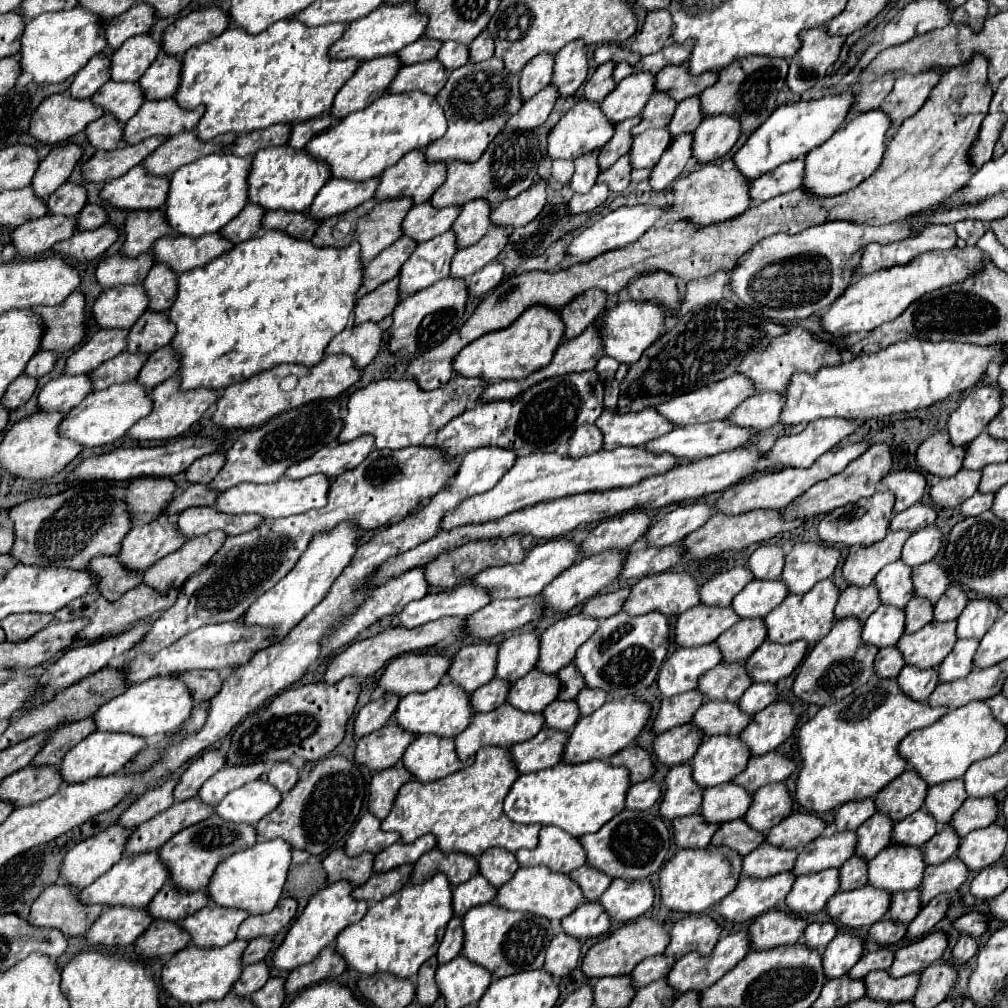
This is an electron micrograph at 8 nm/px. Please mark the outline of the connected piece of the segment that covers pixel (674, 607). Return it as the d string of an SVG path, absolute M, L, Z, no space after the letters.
M661 572L641 578L625 602L625 610L633 616L651 610L667 616L679 616L699 604L699 586L685 572Z

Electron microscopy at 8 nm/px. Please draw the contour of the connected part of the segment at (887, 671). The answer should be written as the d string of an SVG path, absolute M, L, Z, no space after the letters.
M887 646L881 648L877 658L875 658L875 666L877 666L877 674L883 678L895 678L901 668L905 666L905 660L901 656L901 652L897 650L897 646Z

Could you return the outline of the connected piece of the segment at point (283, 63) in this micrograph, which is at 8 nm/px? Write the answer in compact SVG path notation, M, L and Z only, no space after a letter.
M285 18L269 26L259 34L247 34L243 28L227 28L221 36L207 40L187 54L183 54L183 70L181 70L181 84L175 94L175 100L183 108L195 108L199 104L207 106L203 114L197 136L201 140L211 140L225 132L251 132L261 130L273 124L297 124L317 116L323 116L331 110L335 94L343 88L343 84L355 74L361 60L347 58L337 60L329 56L329 48L337 42L343 32L347 30L347 22L343 24L325 24L325 26L305 26L297 18Z

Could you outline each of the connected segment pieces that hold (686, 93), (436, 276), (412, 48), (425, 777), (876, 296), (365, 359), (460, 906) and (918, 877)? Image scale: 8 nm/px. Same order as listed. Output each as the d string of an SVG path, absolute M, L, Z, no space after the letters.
M665 66L659 74L657 74L657 90L661 92L669 92L677 102L701 94L701 90L713 86L713 82L717 82L719 72L717 70L709 70L707 74L699 74L693 76L689 72L689 66Z
M453 230L421 242L411 258L401 268L401 298L423 290L449 276L449 264L457 252L457 238Z
M419 38L417 42L405 46L399 52L399 58L403 60L403 64L417 64L417 62L425 62L425 60L433 60L439 52L443 44L439 40L433 38Z
M435 734L419 736L407 748L403 764L421 782L439 780L465 768L465 762L457 758L455 738L443 738Z
M957 246L953 250L935 252L933 254L921 254L909 262L909 266L893 266L893 270L883 270L881 274L869 274L865 278L855 278L851 286L829 306L829 312L821 316L821 326L831 336L849 336L857 332L869 332L897 316L901 316L901 310L921 298L921 294L927 294L929 290L947 286L949 282L961 282L965 276L975 274L983 264L983 252L975 246L967 246L959 250Z
M363 322L351 328L345 328L341 334L337 334L329 346L327 354L349 354L355 358L355 364L365 368L371 364L371 360L377 356L383 340L383 330L377 322Z
M475 874L471 880L455 886L455 890L453 890L455 916L463 916L473 906L495 900L495 896L497 896L497 888L491 886L481 874Z
M887 846L869 862L869 884L889 892L921 886L927 864L921 846Z

